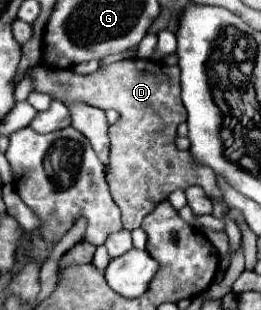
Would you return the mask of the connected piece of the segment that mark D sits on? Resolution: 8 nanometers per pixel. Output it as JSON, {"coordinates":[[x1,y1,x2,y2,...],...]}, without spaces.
{"coordinates":[[124,59,110,63,108,67,102,67,90,75,78,75,74,71,46,71,42,65,34,67,34,83,36,91,48,93,54,99,60,101,84,101,88,105,100,107,100,109,114,109,120,113,120,119,110,125,108,137,110,137,110,159,108,159,108,171,106,171,106,183,110,187,110,195,114,203,122,209,122,223,124,229,134,231,140,227,142,219,154,211,158,203,162,203,174,189,186,189,190,185,200,185,206,195,212,195,222,201,218,185,214,183,214,171,208,165,198,163,190,151,180,151,176,147,176,129,180,123,186,121,186,109,180,101,180,83,178,83,178,65,166,65,166,63,152,63,146,71,142,71,142,59]]}

